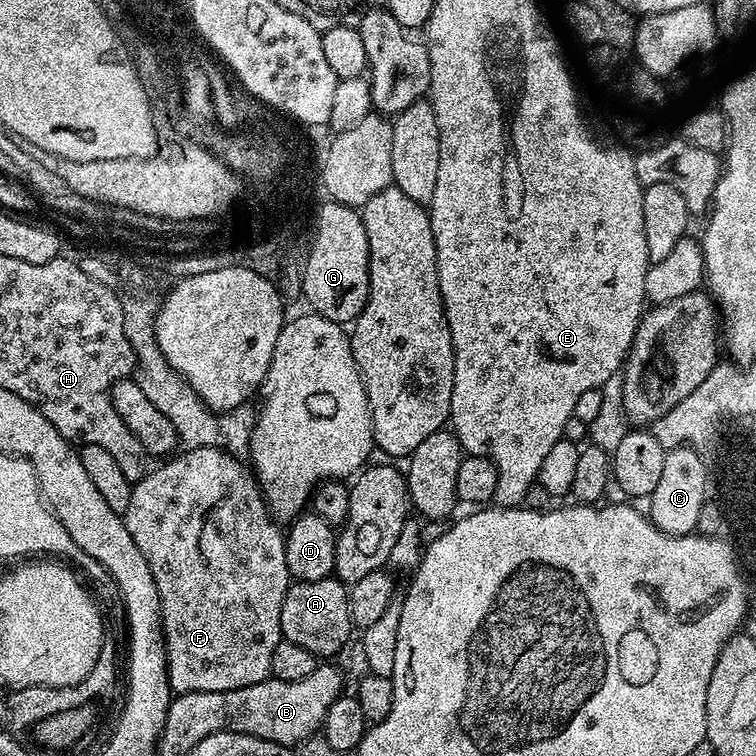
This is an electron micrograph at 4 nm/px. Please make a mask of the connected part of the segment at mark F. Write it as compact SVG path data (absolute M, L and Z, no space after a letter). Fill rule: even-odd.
M189 448L181 451L165 459L161 463L164 464L161 468L156 468L153 472L152 469L145 471L143 478L133 483L130 506L122 517L126 530L130 530L130 538L134 538L134 546L142 550L142 558L146 558L146 566L150 566L150 574L154 574L154 586L158 588L160 599L160 621L164 627L168 685L176 694L202 690L238 690L242 686L254 686L272 676L270 658L274 658L274 646L278 646L278 642L282 639L280 635L282 598L286 598L290 583L284 549L285 533L281 525L272 519L272 513L264 502L255 475L245 465L244 469L240 463L237 457L222 451L221 448Z

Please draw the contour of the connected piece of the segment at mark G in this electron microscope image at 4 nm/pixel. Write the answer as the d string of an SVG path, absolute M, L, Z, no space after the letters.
M324 202L324 205L316 212L316 225L311 225L310 237L308 257L305 259L300 276L300 291L303 299L308 299L308 304L312 307L309 309L315 315L341 326L351 325L360 317L368 301L370 274L368 273L368 243L363 215L357 209L348 208L344 204Z

